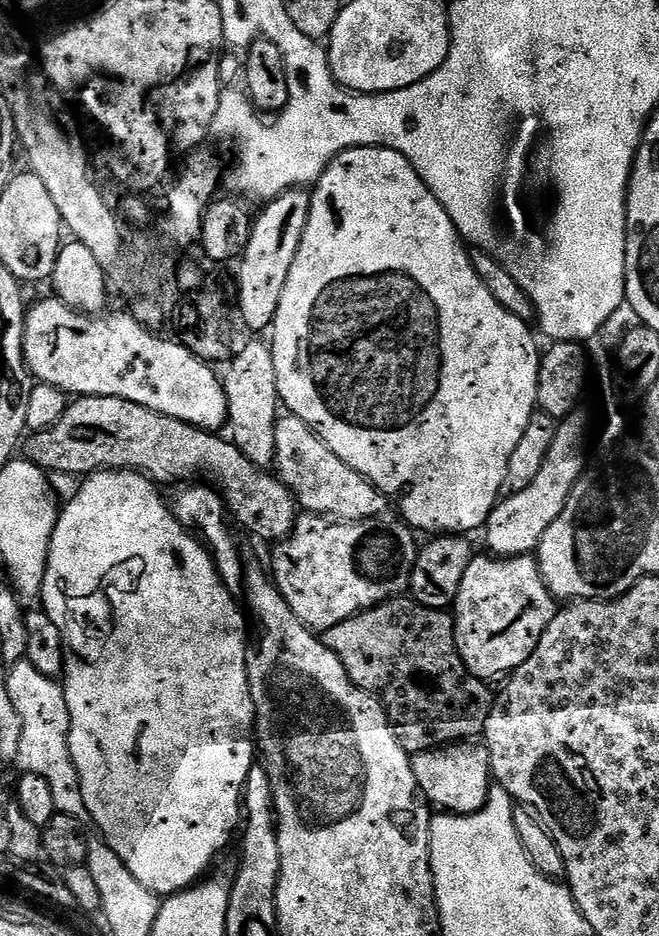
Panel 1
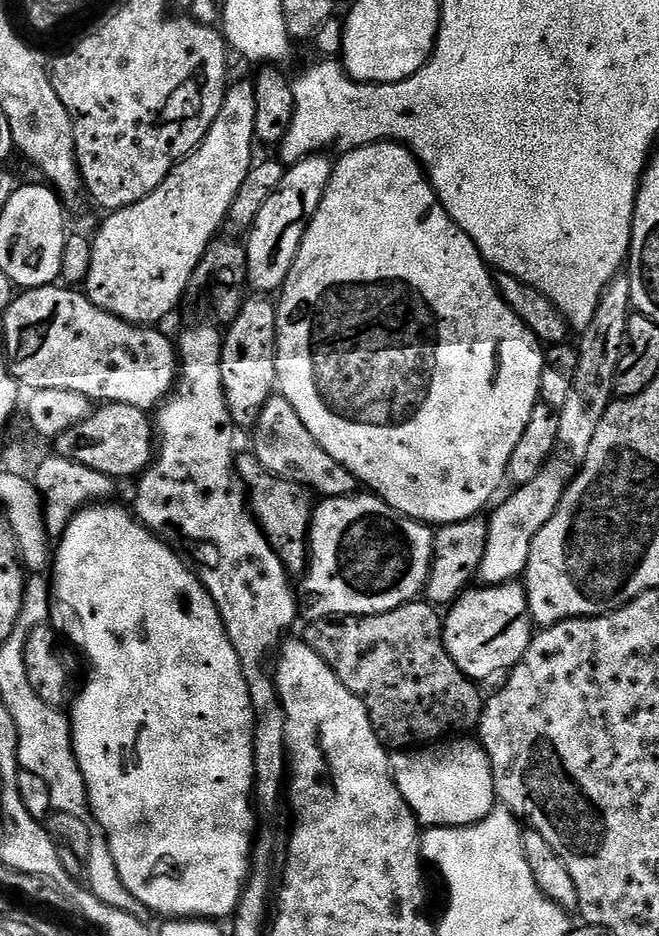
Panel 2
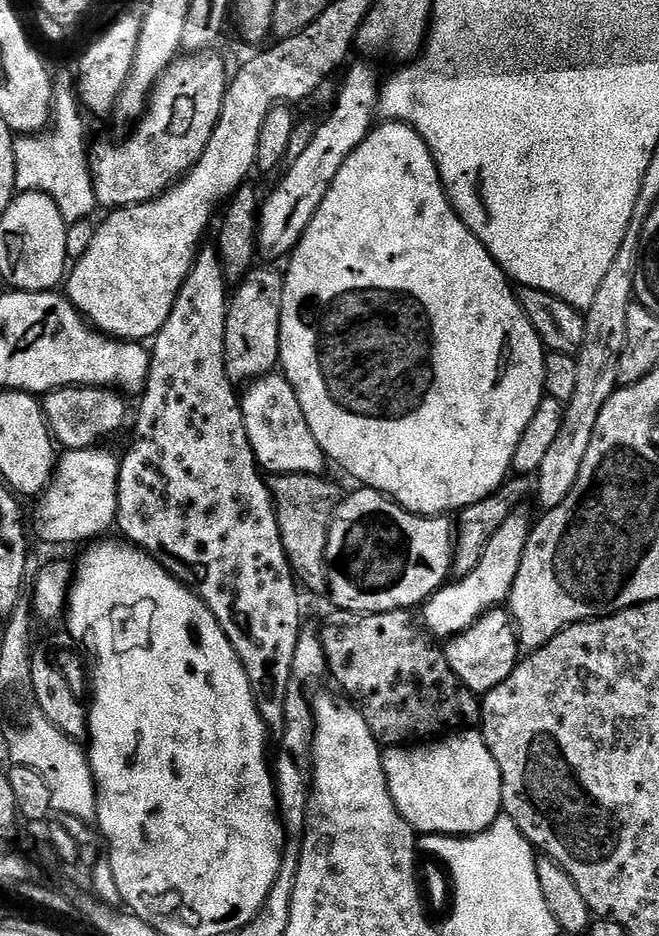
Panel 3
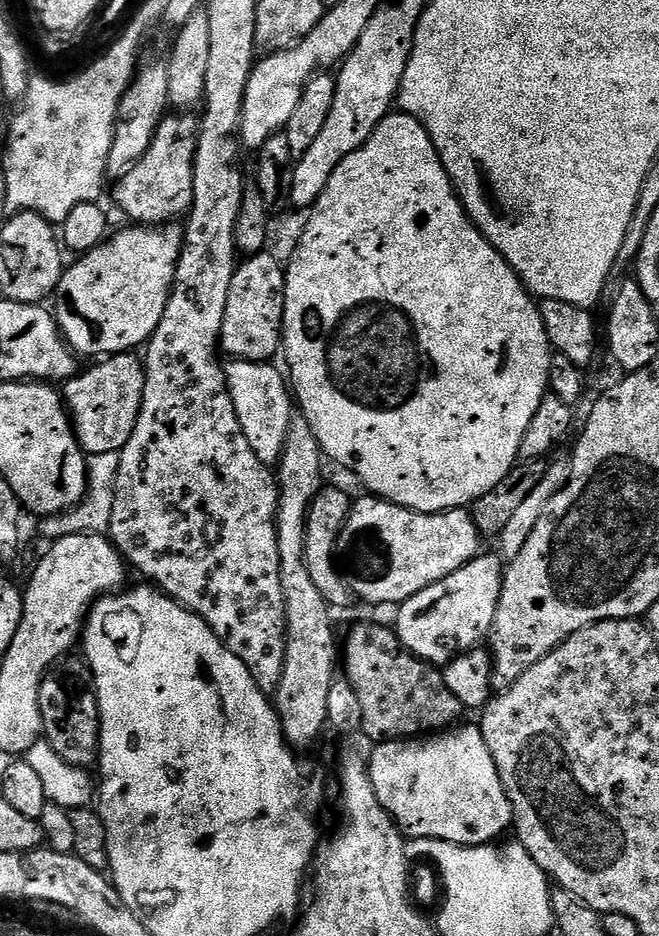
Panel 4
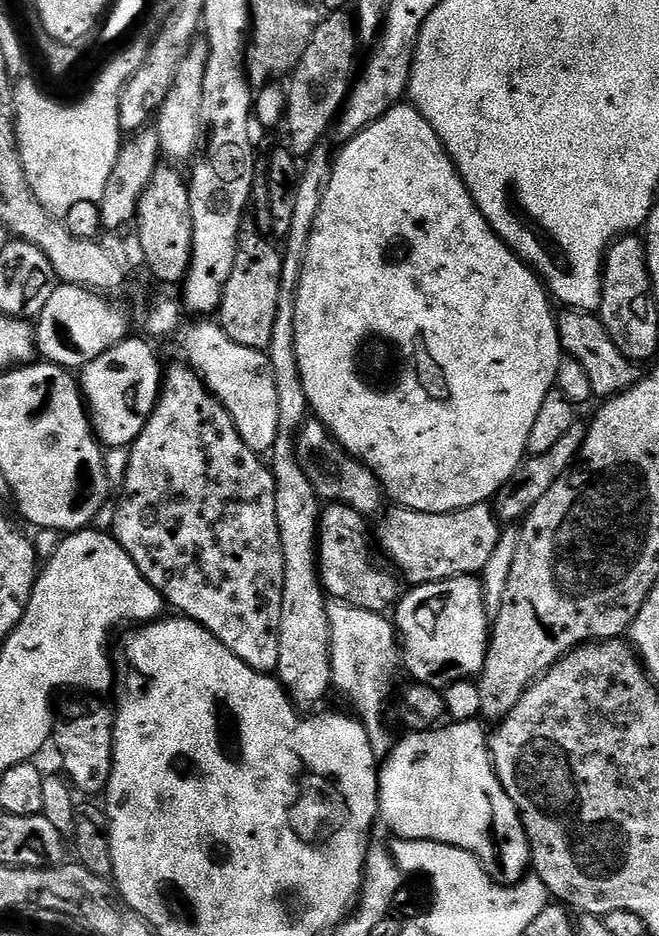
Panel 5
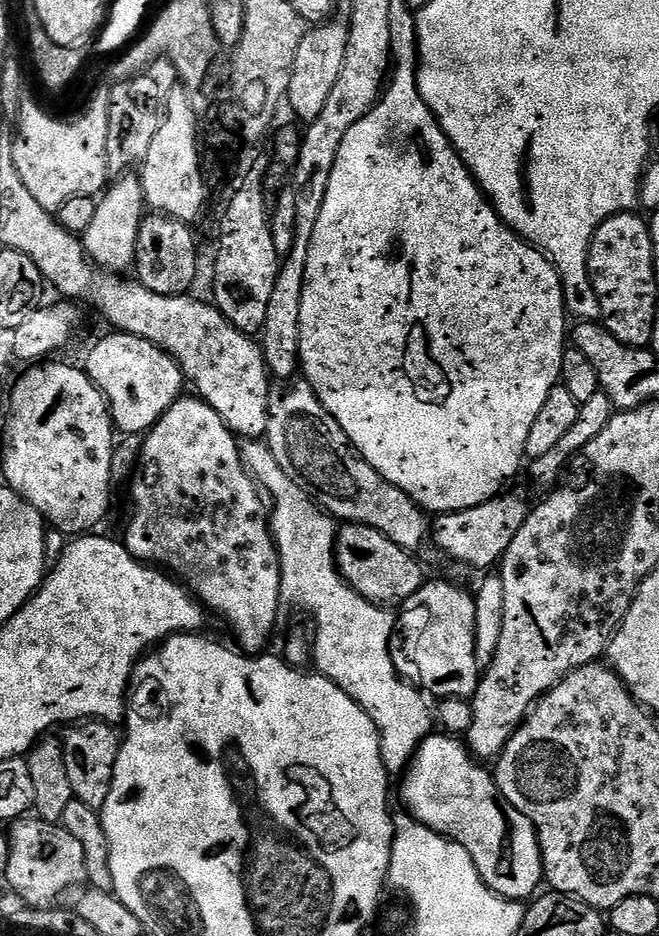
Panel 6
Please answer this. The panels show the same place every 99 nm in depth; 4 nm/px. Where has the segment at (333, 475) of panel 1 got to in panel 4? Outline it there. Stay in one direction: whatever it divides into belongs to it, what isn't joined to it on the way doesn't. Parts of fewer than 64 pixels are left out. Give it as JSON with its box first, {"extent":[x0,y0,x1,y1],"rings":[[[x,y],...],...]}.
{"extent":[224,359,294,466],"rings":[[[233,359],[224,364],[224,377],[236,407],[242,434],[246,434],[246,442],[250,442],[254,454],[258,454],[260,461],[269,466],[279,461],[284,447],[288,445],[288,433],[292,431],[294,415],[294,396],[289,381],[285,373],[281,369],[280,373],[274,365],[272,362],[259,364]]]}

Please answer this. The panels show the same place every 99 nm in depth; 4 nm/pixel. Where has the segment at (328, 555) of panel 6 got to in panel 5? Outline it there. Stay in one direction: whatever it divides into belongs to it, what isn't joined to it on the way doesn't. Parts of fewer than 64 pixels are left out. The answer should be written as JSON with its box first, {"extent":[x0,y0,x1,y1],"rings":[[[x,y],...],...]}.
{"extent":[328,602,398,756],"rings":[[[339,602],[329,603],[328,617],[332,631],[332,683],[335,691],[348,696],[353,704],[355,715],[359,717],[365,728],[368,729],[370,746],[377,756],[387,755],[392,750],[394,736],[388,733],[384,725],[384,707],[388,704],[388,695],[392,692],[392,679],[396,676],[398,668],[398,632],[393,621],[387,615],[370,610],[355,608],[349,604]]]}

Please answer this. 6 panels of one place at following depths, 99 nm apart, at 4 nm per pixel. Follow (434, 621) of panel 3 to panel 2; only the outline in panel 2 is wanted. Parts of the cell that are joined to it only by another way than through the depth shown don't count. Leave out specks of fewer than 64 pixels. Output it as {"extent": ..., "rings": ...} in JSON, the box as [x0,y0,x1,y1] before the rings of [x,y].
{"extent":[478,458,574,585],"rings":[[[559,458],[549,460],[538,474],[538,478],[519,485],[513,491],[516,492],[513,496],[508,496],[500,505],[498,505],[499,503],[495,505],[496,513],[488,520],[486,554],[482,554],[482,566],[478,573],[481,585],[510,584],[523,577],[528,565],[530,546],[534,542],[538,530],[542,530],[542,526],[546,526],[546,522],[550,522],[554,510],[558,510],[558,506],[562,502],[564,491],[572,483],[574,468],[571,466],[573,467],[573,465],[567,459],[564,460],[559,460]]]}

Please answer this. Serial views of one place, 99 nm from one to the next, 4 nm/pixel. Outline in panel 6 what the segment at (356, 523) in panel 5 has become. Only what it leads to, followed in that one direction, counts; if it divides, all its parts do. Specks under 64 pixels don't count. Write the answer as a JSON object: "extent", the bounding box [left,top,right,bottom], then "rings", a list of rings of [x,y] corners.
{"extent":[336,524,426,606],"rings":[[[369,524],[339,525],[336,533],[336,569],[340,577],[362,598],[371,604],[393,606],[408,604],[412,595],[426,583],[424,568],[413,553],[406,551],[398,542],[390,542],[386,534],[374,530]]]}

